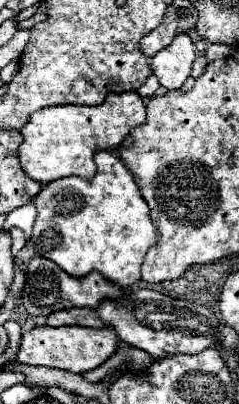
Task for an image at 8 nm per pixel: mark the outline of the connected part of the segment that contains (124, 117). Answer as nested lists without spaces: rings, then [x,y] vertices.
[[[136,91],[110,93],[100,105],[58,105],[40,109],[30,115],[28,123],[20,129],[24,141],[18,151],[22,171],[46,185],[62,177],[84,177],[90,179],[96,173],[94,155],[102,149],[114,151],[120,147],[124,137],[138,125],[146,123],[146,107]]]

